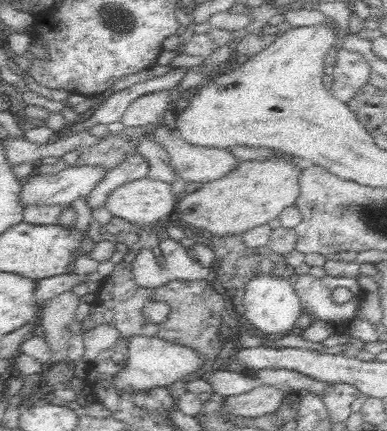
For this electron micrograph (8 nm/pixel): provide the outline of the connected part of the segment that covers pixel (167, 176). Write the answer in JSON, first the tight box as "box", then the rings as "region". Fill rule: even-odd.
{"box":[137,134,177,184],"region":[[[146,134],[139,138],[137,152],[149,163],[148,176],[172,184],[177,180],[170,165],[170,154]]]}

